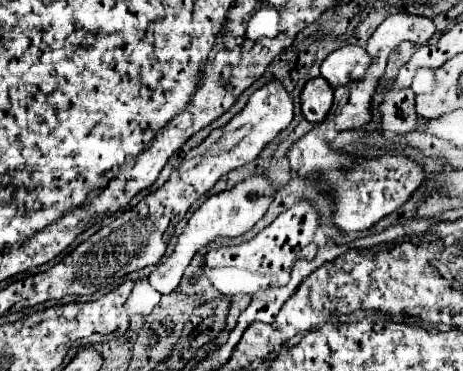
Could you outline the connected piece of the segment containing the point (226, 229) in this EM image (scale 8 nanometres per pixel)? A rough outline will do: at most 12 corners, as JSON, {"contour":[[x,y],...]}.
{"contour":[[257,174],[209,196],[175,250],[149,274],[169,294],[191,258],[217,238],[235,238],[265,214]]}

